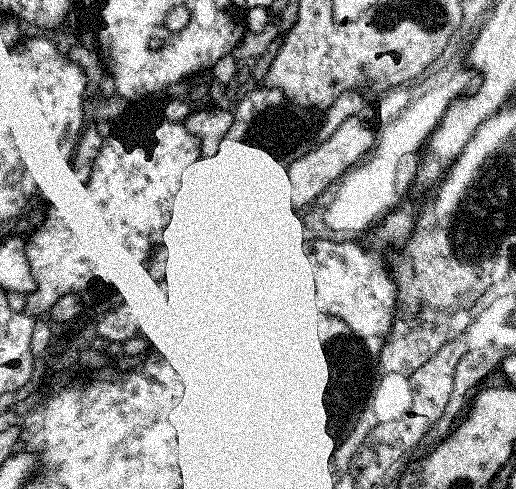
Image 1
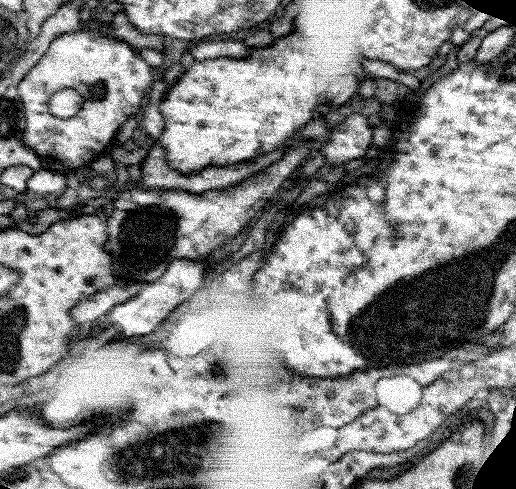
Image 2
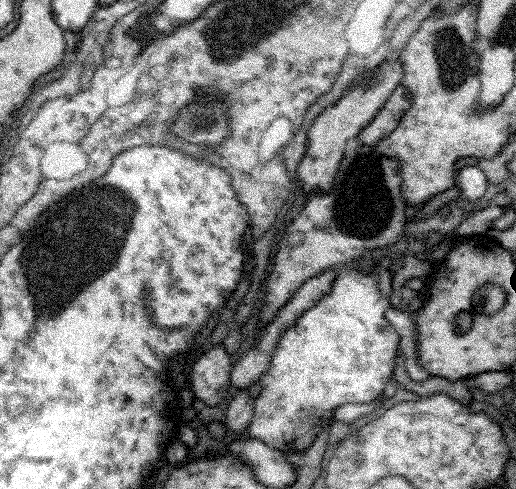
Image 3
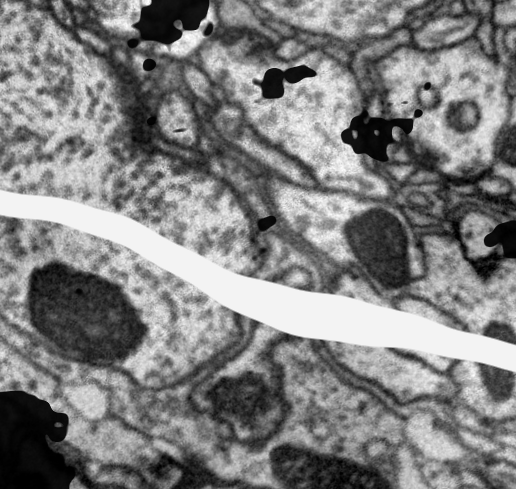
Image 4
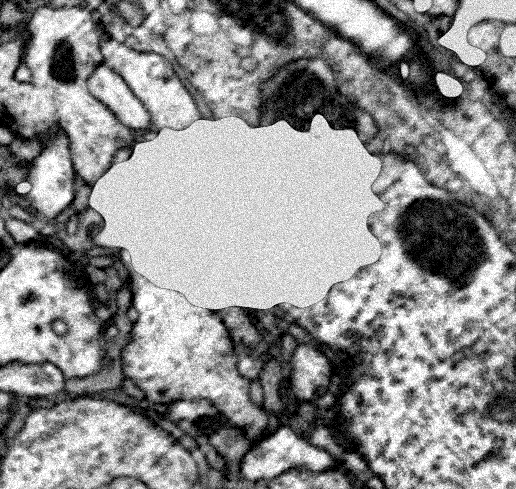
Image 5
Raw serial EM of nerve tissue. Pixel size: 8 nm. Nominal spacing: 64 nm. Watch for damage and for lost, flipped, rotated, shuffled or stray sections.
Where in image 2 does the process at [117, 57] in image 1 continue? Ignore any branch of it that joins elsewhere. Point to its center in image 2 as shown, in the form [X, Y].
[75, 61]

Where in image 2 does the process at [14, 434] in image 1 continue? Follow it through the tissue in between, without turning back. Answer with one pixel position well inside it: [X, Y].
[495, 45]

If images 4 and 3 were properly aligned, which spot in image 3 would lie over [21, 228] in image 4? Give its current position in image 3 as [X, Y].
[42, 341]

